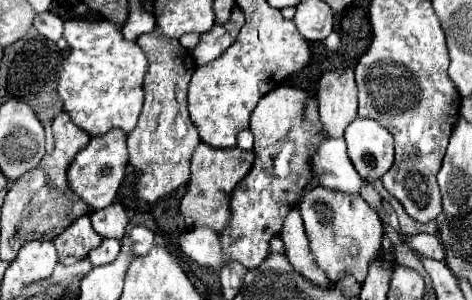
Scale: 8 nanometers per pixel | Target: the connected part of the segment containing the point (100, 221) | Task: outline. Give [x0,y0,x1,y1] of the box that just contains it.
[91,202,129,240]

